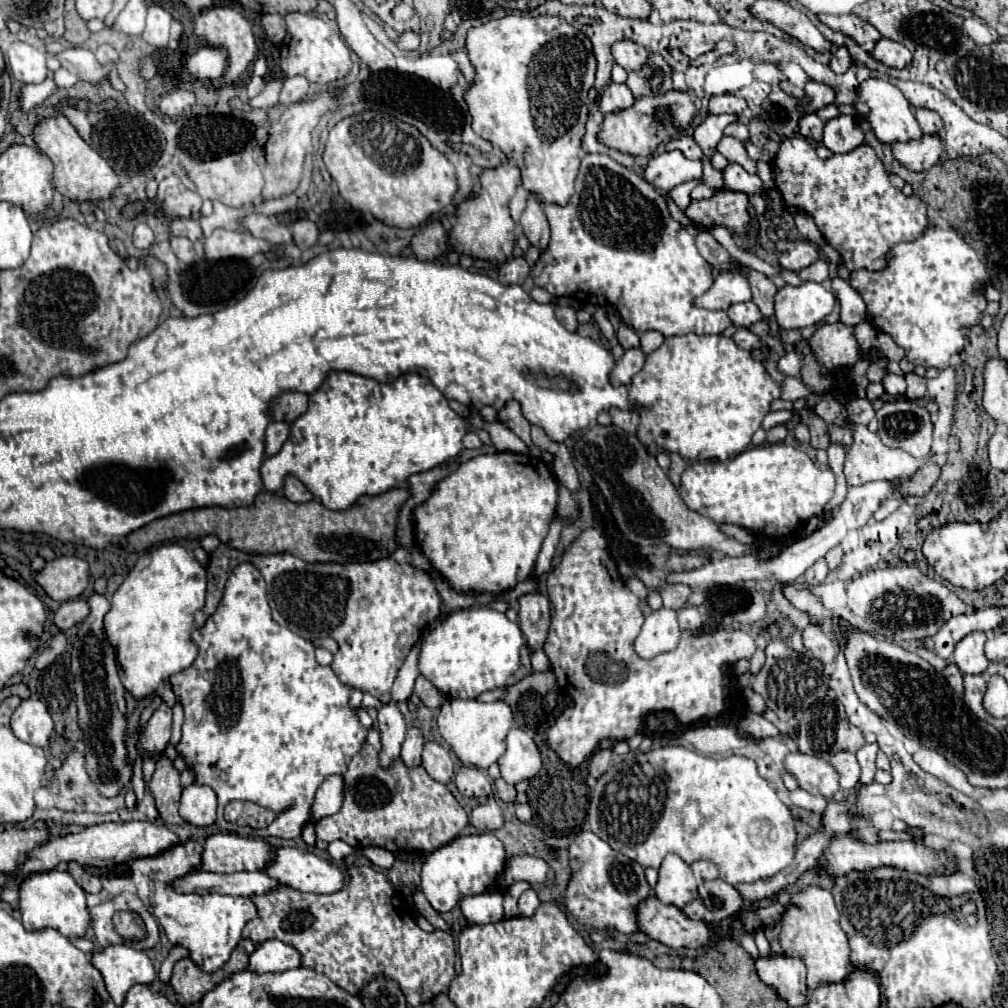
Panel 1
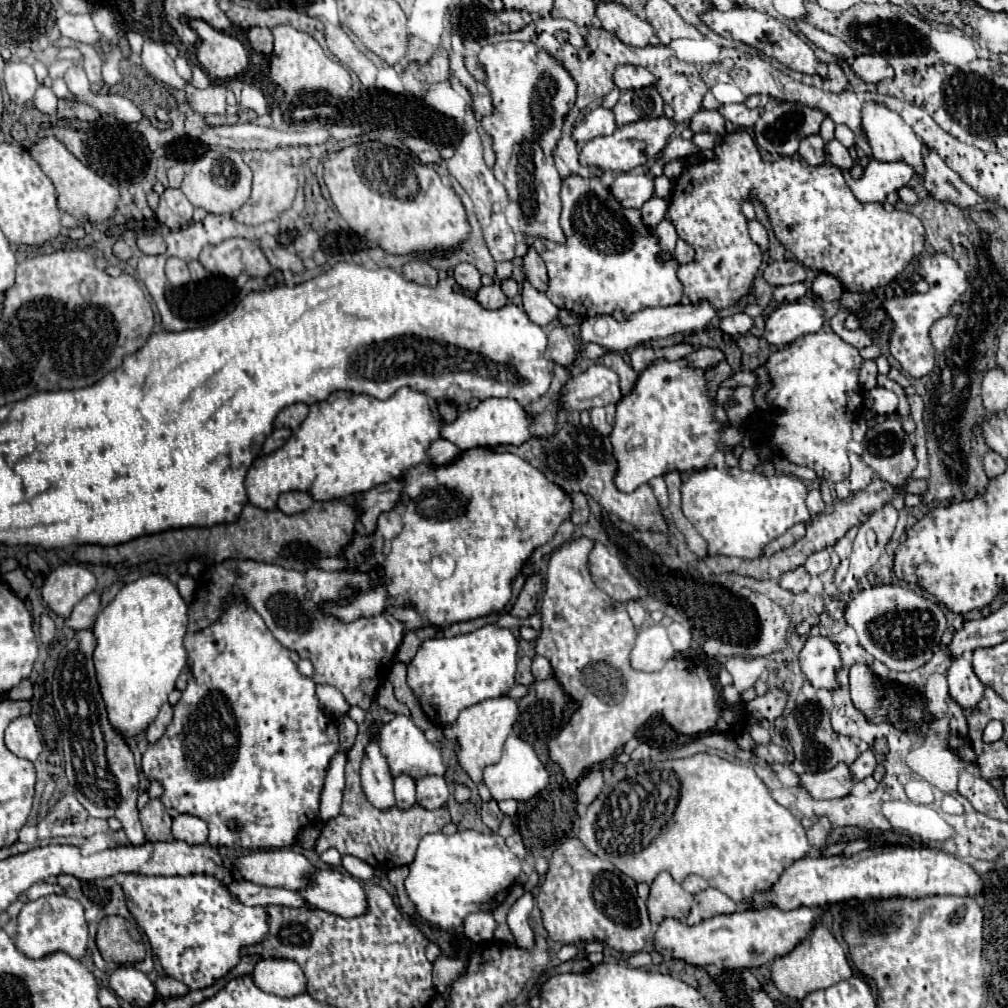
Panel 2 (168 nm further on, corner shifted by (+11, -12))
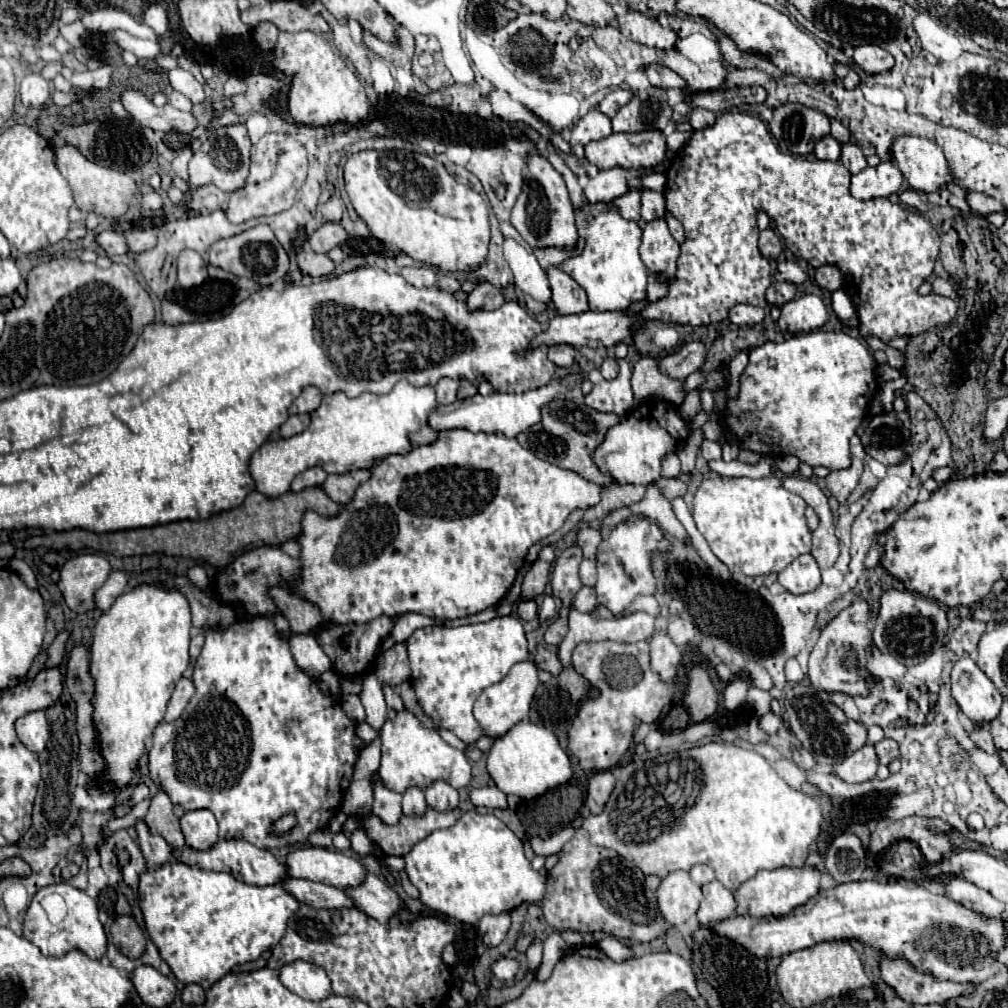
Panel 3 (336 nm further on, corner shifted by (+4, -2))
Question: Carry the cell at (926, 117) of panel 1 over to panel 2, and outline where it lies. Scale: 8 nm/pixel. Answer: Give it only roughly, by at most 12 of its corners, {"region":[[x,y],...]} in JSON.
{"region":[[926,147],[924,187],[962,209],[988,203]]}

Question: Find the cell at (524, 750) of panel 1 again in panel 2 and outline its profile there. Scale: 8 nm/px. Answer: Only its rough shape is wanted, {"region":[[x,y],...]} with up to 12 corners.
{"region":[[516,735],[484,783],[496,801],[526,801],[548,785],[532,745]]}

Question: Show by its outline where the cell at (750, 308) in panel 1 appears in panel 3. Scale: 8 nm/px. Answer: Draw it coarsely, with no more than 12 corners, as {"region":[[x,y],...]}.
{"region":[[735,305],[729,319],[735,325],[763,323],[765,311],[753,305]]}

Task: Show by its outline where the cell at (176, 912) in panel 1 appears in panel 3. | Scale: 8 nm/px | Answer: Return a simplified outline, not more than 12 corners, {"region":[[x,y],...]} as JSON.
{"region":[[181,861],[139,881],[145,929],[205,991],[285,935],[281,887]]}

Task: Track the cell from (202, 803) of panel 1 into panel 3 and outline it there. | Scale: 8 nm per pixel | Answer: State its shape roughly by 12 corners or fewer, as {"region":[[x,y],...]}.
{"region":[[209,809],[181,817],[185,845],[207,851],[217,843]]}

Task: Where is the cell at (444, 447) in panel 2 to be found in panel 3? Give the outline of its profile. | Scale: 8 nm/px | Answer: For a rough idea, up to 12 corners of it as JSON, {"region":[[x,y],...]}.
{"region":[[421,427],[409,435],[415,445],[427,445],[437,439],[437,431]]}

